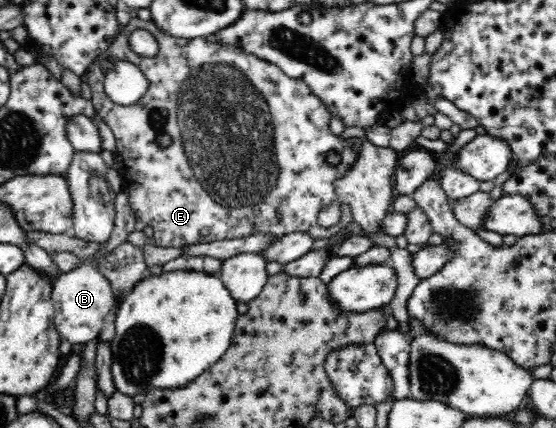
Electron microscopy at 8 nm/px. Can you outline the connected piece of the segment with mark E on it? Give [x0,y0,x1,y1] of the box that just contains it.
[86,17,362,248]

